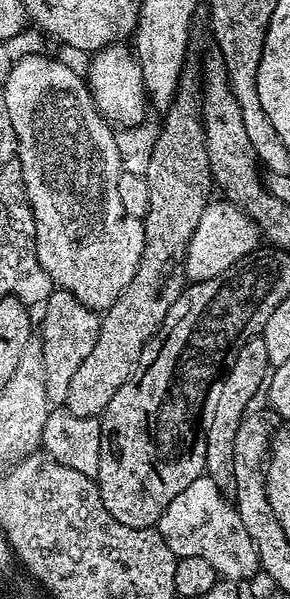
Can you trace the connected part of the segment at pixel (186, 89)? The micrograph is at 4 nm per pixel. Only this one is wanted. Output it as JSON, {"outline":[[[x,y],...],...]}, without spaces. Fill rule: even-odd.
{"outline":[[[191,54],[183,63],[183,73],[177,82],[177,94],[162,113],[163,124],[158,125],[157,142],[153,142],[153,154],[149,154],[145,173],[149,186],[149,204],[146,214],[141,218],[141,262],[137,266],[137,274],[133,274],[129,286],[121,290],[117,302],[110,304],[102,313],[93,351],[86,356],[85,362],[81,362],[77,374],[73,374],[73,382],[69,382],[65,408],[73,414],[102,417],[113,394],[117,394],[117,390],[121,390],[121,386],[125,386],[133,374],[141,358],[141,350],[161,326],[165,314],[169,314],[169,306],[177,302],[188,283],[185,270],[187,247],[197,222],[201,222],[201,214],[212,199],[211,188],[213,192],[202,103],[201,60]]]}

